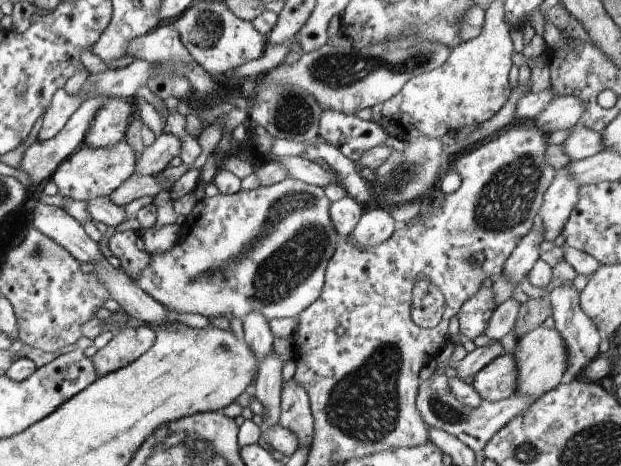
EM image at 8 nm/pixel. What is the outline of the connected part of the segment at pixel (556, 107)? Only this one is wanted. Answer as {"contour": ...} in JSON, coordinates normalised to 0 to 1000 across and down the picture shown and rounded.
{"contour":[[[897,206],[878,234],[860,251],[860,262],[876,288],[916,277],[929,268],[942,227],[936,210],[926,206]]]}

